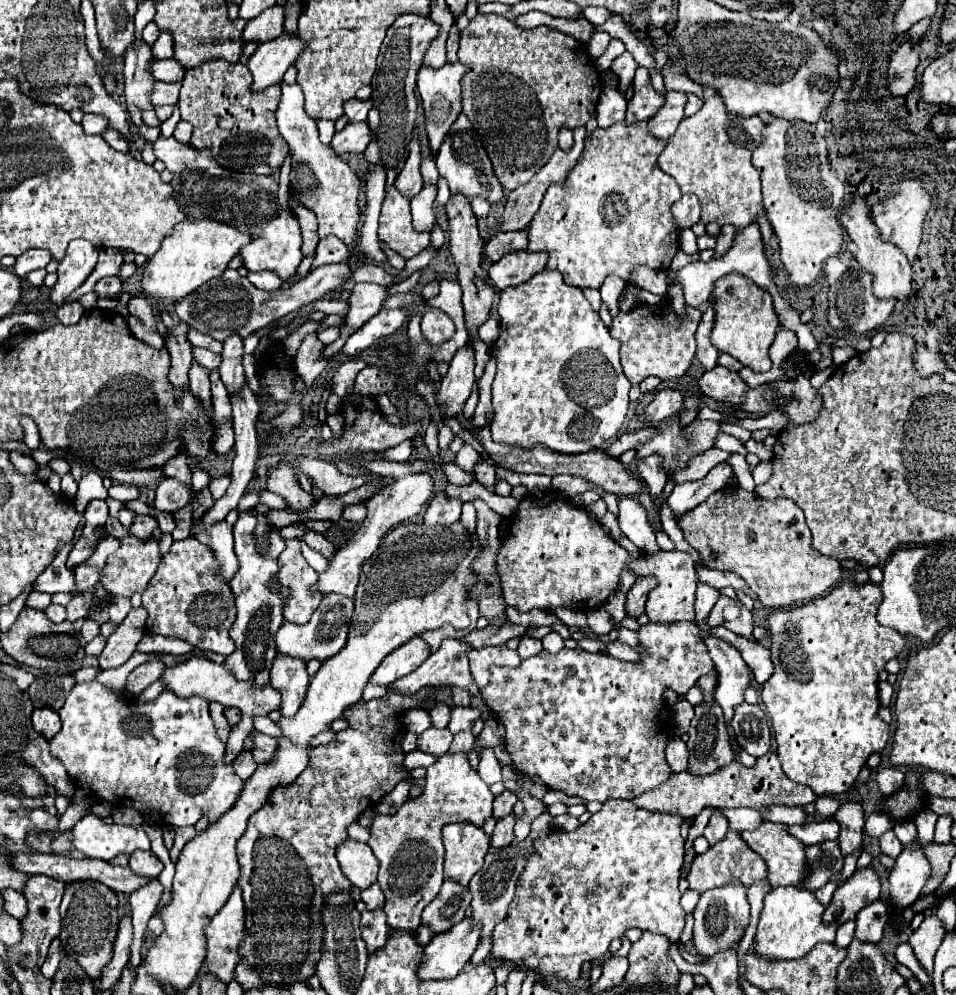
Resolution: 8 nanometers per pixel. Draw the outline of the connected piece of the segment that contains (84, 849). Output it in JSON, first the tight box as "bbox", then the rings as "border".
{"bbox":[73,815,151,861],"border":[[[87,815],[73,827],[75,849],[85,857],[109,861],[119,853],[131,855],[137,849],[151,849],[149,837],[143,827],[131,825],[105,825],[99,817]]]}

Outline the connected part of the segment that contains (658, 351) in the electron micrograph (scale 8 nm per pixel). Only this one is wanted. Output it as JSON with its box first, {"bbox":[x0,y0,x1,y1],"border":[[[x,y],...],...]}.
{"bbox":[609,297,699,385],"border":[[[663,297],[663,301],[657,305],[637,303],[627,313],[619,311],[617,319],[613,317],[609,333],[621,343],[621,365],[631,385],[639,385],[649,375],[663,381],[683,377],[695,357],[695,331],[699,321],[699,309],[685,307],[685,317],[681,317],[673,311],[667,297]]]}

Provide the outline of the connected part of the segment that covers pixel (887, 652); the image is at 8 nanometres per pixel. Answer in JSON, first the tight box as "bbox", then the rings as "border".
{"bbox":[763,579,905,795],"border":[[[853,579],[841,581],[829,595],[823,595],[819,599],[813,599],[809,603],[803,603],[801,607],[793,607],[793,609],[781,609],[781,611],[773,611],[767,617],[767,629],[769,629],[769,637],[771,637],[771,661],[775,667],[775,673],[771,675],[771,679],[763,685],[763,703],[771,715],[773,721],[773,731],[775,731],[775,741],[777,741],[777,753],[779,753],[779,761],[783,765],[785,775],[801,785],[807,785],[815,791],[815,795],[841,795],[845,793],[857,779],[861,767],[865,765],[867,757],[871,753],[879,753],[885,749],[887,739],[889,739],[889,725],[883,723],[877,715],[879,711],[879,689],[877,689],[877,681],[879,681],[879,673],[885,669],[887,661],[895,659],[903,647],[905,647],[905,637],[889,627],[881,627],[875,619],[877,615],[877,607],[881,603],[881,589],[879,585],[867,581],[865,585],[857,585]]]}

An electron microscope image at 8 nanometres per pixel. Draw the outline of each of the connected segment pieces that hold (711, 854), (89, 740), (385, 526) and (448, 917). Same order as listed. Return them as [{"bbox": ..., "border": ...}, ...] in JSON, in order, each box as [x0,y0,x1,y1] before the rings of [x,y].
[{"bbox":[687,831,767,893],"border":[[[727,831],[725,839],[721,839],[713,847],[709,847],[703,855],[695,857],[687,881],[689,881],[689,889],[693,889],[697,893],[703,893],[711,887],[721,887],[729,881],[741,881],[745,887],[751,887],[751,883],[755,883],[759,879],[765,879],[765,877],[767,877],[765,861],[753,849],[749,849],[749,845],[741,839],[741,833]]]},{"bbox":[49,681,243,827],"border":[[[89,681],[77,683],[71,689],[59,715],[63,727],[49,743],[51,755],[65,765],[75,785],[89,787],[99,801],[133,807],[147,821],[157,821],[157,825],[187,827],[195,825],[203,815],[207,815],[209,823],[215,823],[241,795],[243,781],[239,781],[233,767],[225,763],[225,743],[217,737],[207,699],[197,695],[181,699],[173,695],[173,691],[163,689],[157,699],[147,703],[135,703],[133,699],[121,701],[115,691],[99,681]]]},{"bbox":[313,469,435,597],"border":[[[425,469],[421,473],[413,473],[413,475],[407,475],[407,477],[399,479],[399,481],[393,481],[391,485],[387,485],[379,493],[375,493],[365,503],[367,517],[365,517],[361,529],[353,535],[351,541],[347,541],[345,545],[341,545],[335,551],[335,555],[329,559],[327,571],[319,573],[319,579],[317,579],[315,587],[313,587],[313,591],[325,593],[325,595],[327,593],[343,593],[347,597],[353,597],[355,595],[355,587],[357,587],[357,581],[359,581],[361,567],[375,553],[375,549],[379,547],[379,541],[383,539],[383,535],[389,529],[393,529],[395,525],[413,519],[427,505],[427,501],[433,497],[433,487],[435,487],[433,469]]]},{"bbox":[423,879,469,933],"border":[[[445,879],[439,895],[433,899],[433,903],[429,903],[429,907],[425,907],[423,923],[427,923],[435,933],[443,933],[465,917],[469,903],[469,887],[461,887],[461,883],[455,879]]]}]

